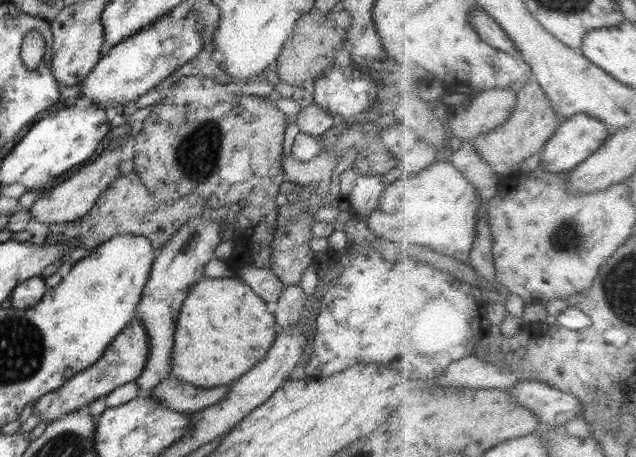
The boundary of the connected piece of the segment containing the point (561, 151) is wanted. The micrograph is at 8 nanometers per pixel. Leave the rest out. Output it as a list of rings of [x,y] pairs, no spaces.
[[[583,113],[563,120],[556,135],[553,135],[551,141],[548,141],[543,149],[539,167],[543,167],[547,172],[553,172],[554,174],[569,173],[572,169],[577,169],[584,161],[587,161],[587,158],[596,154],[612,134],[608,123],[593,117],[593,115]]]

